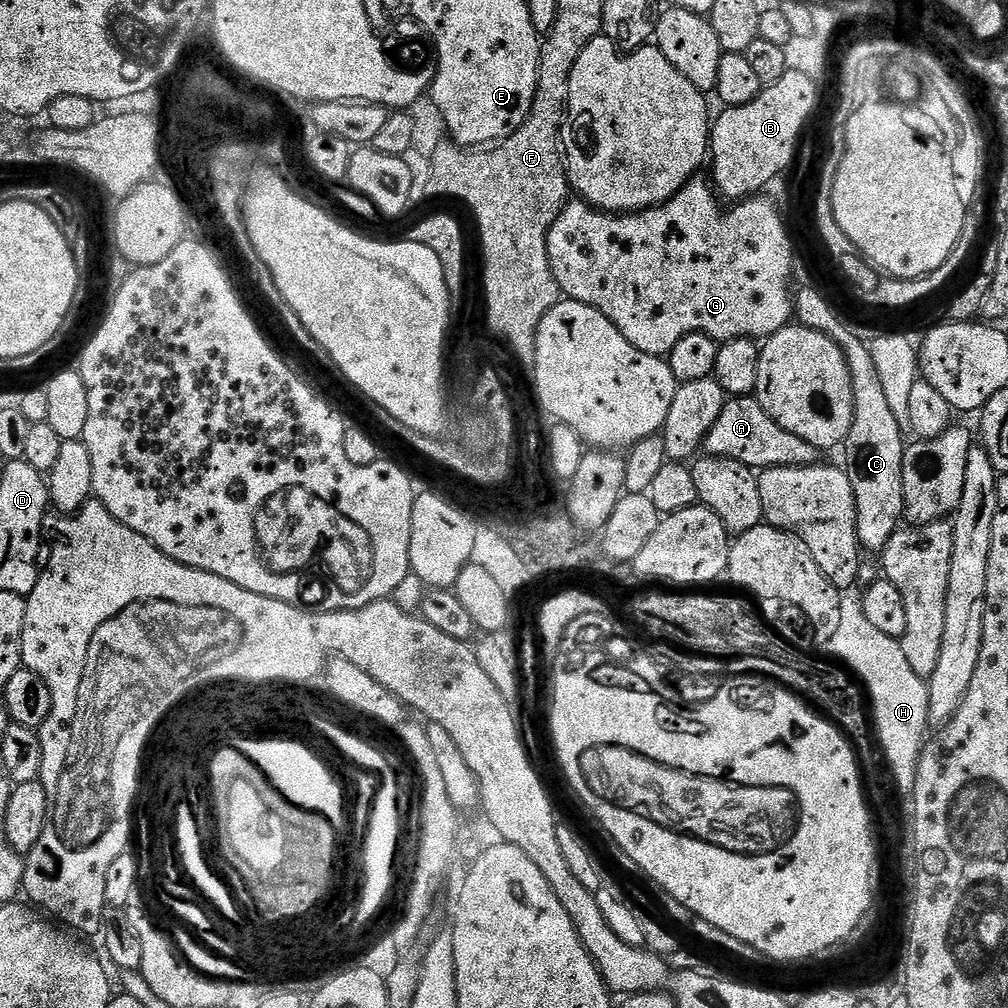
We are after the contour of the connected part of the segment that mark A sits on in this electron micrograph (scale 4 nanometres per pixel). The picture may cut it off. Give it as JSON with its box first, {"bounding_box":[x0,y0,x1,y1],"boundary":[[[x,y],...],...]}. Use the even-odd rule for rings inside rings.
{"bounding_box":[703,395,822,470],"boundary":[[[755,395],[725,399],[718,422],[714,422],[710,434],[706,434],[703,451],[709,456],[725,456],[734,462],[742,462],[753,470],[806,466],[819,464],[822,460],[821,449],[810,446],[810,442],[798,438],[798,434],[790,434],[790,430],[782,430],[782,426],[762,410]]]}

